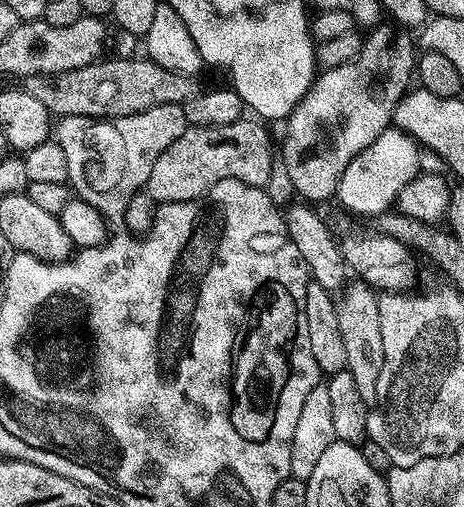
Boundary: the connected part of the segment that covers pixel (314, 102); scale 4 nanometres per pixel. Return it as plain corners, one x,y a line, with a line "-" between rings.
379,23
365,34
360,55
356,55
352,63
319,72
310,90
302,97
302,102
285,118
286,138
282,145
280,141
280,158
288,167
297,196
307,202
326,201
337,194
344,167
361,149
378,139
385,129
391,128
394,107
411,88
416,73
416,48
410,38
413,37
411,30
397,23
386,24
390,25

